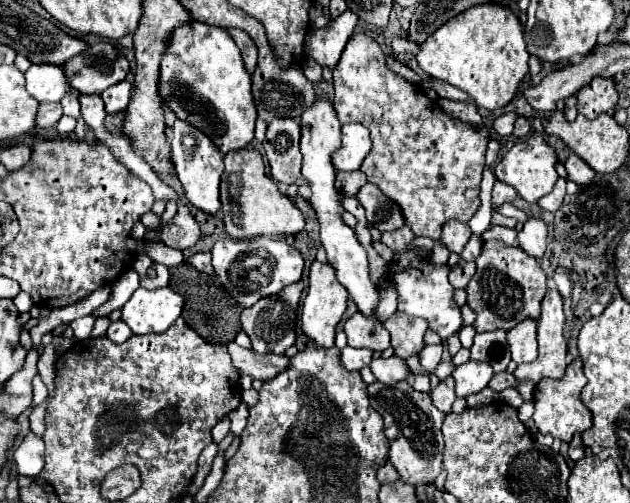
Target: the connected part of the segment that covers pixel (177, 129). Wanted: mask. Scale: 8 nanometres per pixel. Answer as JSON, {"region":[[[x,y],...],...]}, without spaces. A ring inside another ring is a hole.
{"region":[[[176,119],[176,123],[172,125],[170,145],[172,145],[172,163],[186,191],[186,199],[204,213],[216,213],[220,209],[220,177],[224,173],[222,151],[214,145],[210,137],[206,137],[204,131],[200,131],[198,127],[194,127],[184,119]]]}

